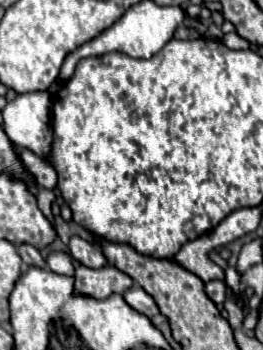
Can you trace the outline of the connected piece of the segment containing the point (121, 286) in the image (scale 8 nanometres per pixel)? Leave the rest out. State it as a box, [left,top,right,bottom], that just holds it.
[73,265,133,299]

